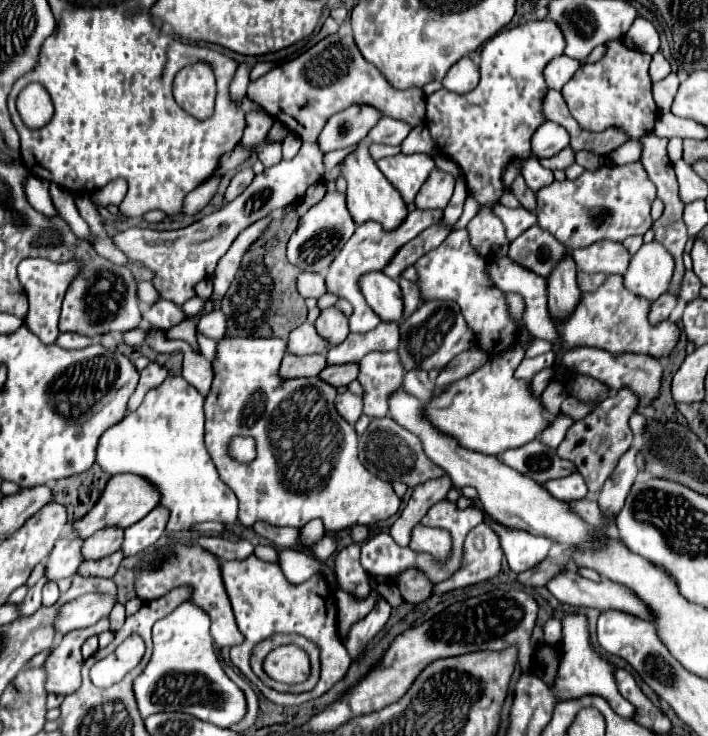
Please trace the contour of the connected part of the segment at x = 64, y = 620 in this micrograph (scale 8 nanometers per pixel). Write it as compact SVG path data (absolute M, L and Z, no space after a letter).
M85 594L73 602L63 604L53 624L55 634L65 636L71 630L93 626L99 618L109 616L115 602L117 598L109 594Z

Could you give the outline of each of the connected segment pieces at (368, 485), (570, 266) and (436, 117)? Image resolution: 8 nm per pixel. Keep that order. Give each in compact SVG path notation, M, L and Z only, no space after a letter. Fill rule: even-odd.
M225 338L225 340L219 340L217 342L217 352L215 352L215 360L213 360L213 382L211 382L211 388L209 388L209 394L205 398L205 416L207 416L207 422L205 422L205 446L209 450L209 456L213 460L213 464L217 466L217 472L221 476L221 480L235 492L235 496L239 498L239 522L243 526L253 526L255 522L263 520L263 522L269 522L271 526L291 526L291 528L301 528L305 526L309 520L323 520L325 524L325 530L327 532L341 532L341 530L347 530L355 524L377 524L381 520L387 520L391 516L397 514L399 510L399 496L393 492L391 484L369 474L369 470L365 470L365 466L359 462L359 456L357 456L357 432L353 426L349 426L335 410L333 406L333 400L337 396L337 390L329 384L325 384L323 380L319 380L317 376L315 378L297 378L297 380L281 380L277 370L279 370L279 360L285 356L285 340L281 338ZM235 436L253 436L255 438L255 446L257 446L257 456L253 462L249 464L241 464L237 460L233 460L229 456L229 442L231 438Z
M567 252L563 260L559 260L557 266L551 270L551 274L547 276L549 312L555 318L567 318L581 298L581 290L577 288L575 276L577 276L575 262L571 258L571 252Z
M531 20L521 26L503 30L495 34L481 50L481 82L469 94L455 94L449 90L439 90L427 96L427 126L439 148L445 156L449 156L455 164L461 166L467 176L469 196L473 196L479 204L493 204L503 194L501 174L505 166L513 158L529 158L531 156L531 136L545 122L541 104L547 92L547 84L543 80L543 70L549 60L561 56L565 50L565 36L561 28L553 20Z

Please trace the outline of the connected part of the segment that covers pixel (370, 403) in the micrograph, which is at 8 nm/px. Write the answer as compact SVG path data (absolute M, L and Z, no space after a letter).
M397 352L369 354L359 362L359 382L363 386L365 414L381 418L387 414L389 394L401 386L403 366Z

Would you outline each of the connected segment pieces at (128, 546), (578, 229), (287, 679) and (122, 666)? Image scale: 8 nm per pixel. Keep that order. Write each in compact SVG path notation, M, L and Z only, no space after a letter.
M155 508L155 510L151 510L149 516L139 520L137 524L129 526L125 530L125 538L121 544L121 552L125 554L125 558L149 550L163 536L167 518L169 518L167 510Z
M641 162L633 164L623 164L623 166L613 166L613 164L603 164L597 170L585 170L579 178L569 180L565 178L563 182L553 182L537 192L537 226L551 232L567 250L575 248L585 248L591 246L597 240L613 240L613 242L623 242L627 236L633 234L645 234L653 220L651 220L651 204L655 200L657 190L653 188L653 182L645 174L645 168Z
M285 644L271 650L263 660L263 670L277 682L299 684L305 682L311 670L309 654L299 646Z
M137 634L129 636L113 654L99 660L91 668L91 682L99 688L113 686L141 662L143 654L145 654L143 640Z

